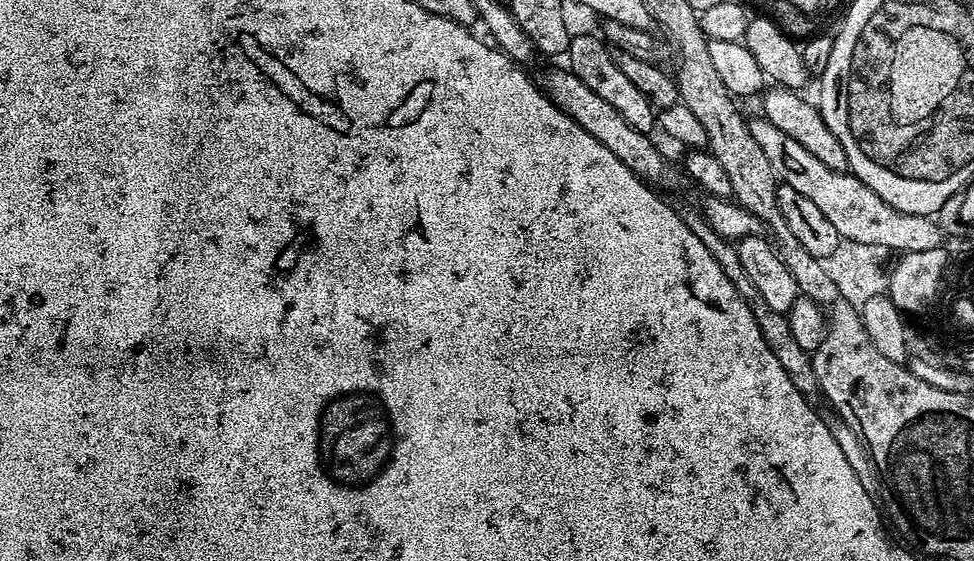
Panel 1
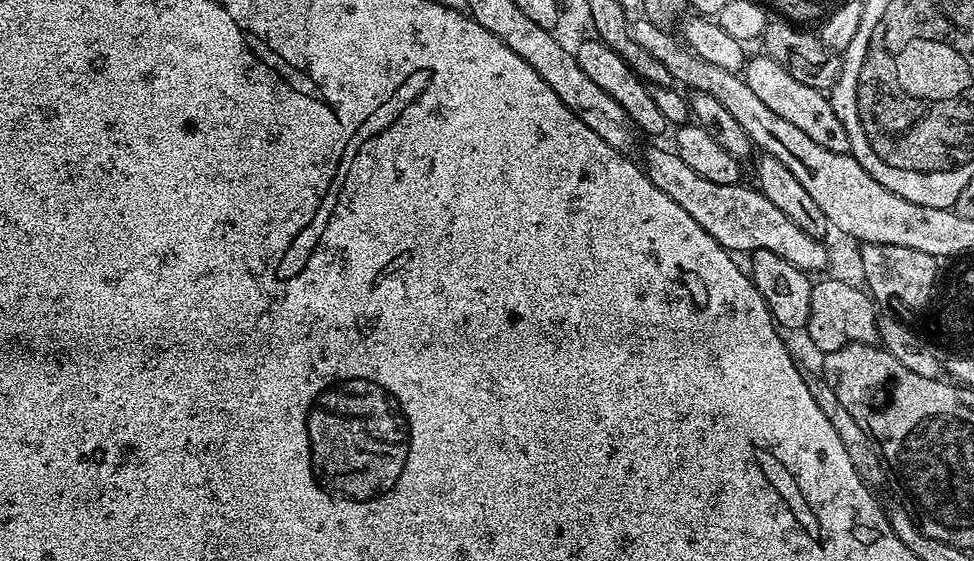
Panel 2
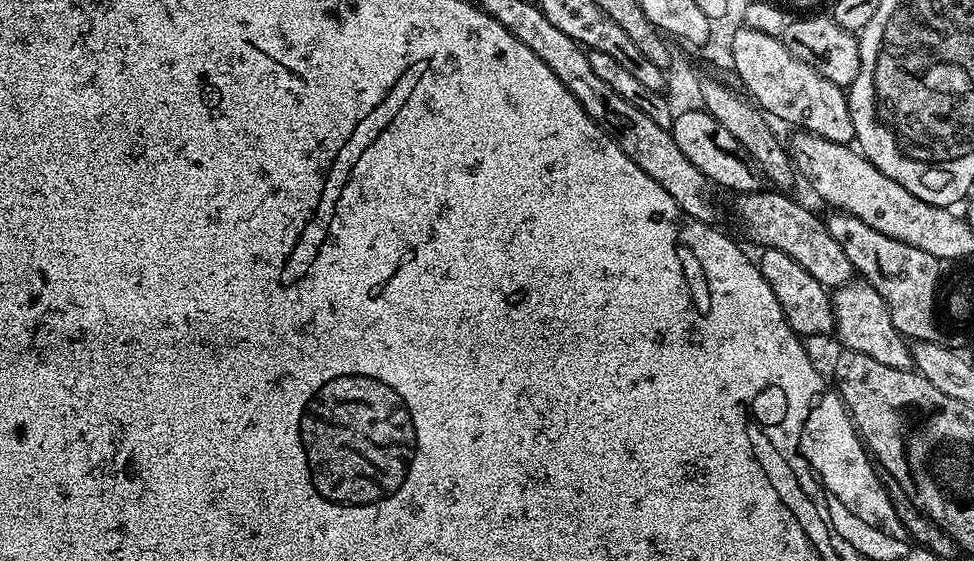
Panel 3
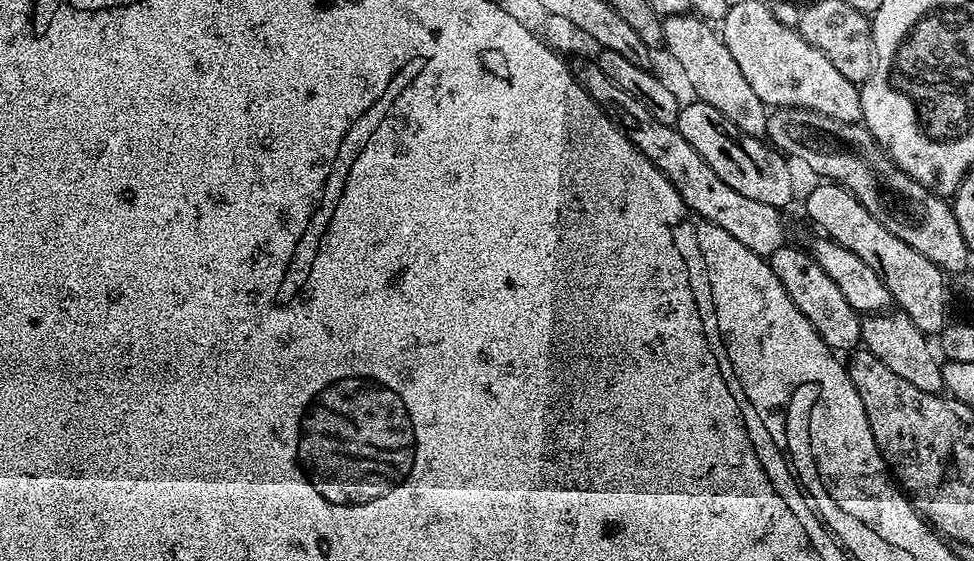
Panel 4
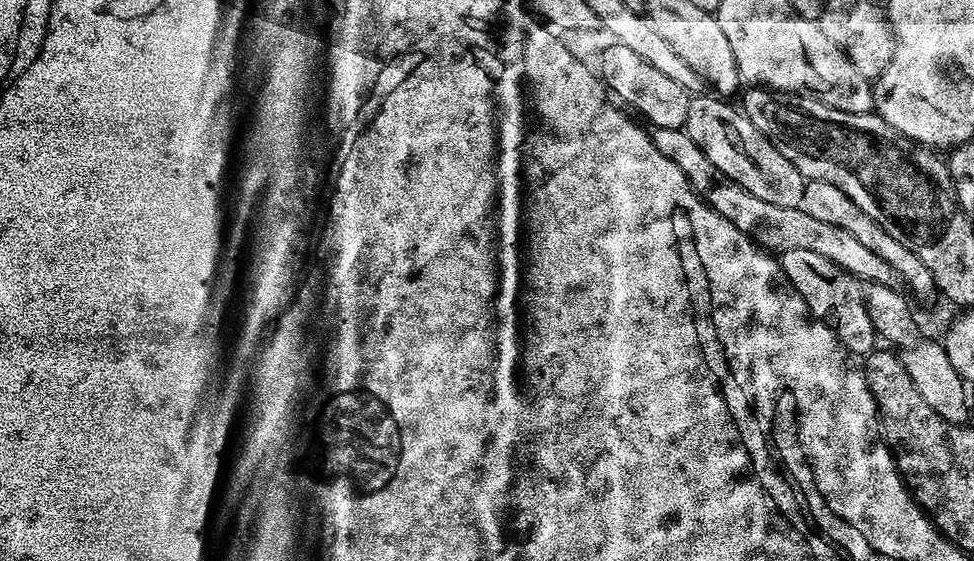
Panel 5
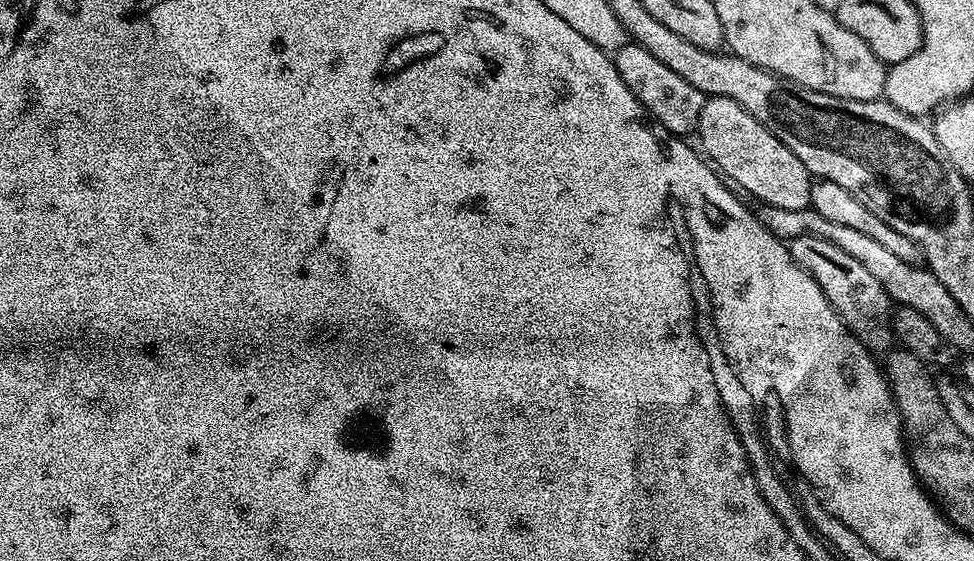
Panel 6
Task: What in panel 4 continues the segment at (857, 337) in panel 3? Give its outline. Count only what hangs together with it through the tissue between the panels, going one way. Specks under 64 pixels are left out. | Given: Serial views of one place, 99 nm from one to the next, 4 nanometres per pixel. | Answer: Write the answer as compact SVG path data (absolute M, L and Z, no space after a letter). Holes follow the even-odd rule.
M899 310L889 311L887 314L868 314L860 321L860 338L863 347L878 362L886 362L898 378L906 378L910 386L918 386L918 390L944 392L944 379L942 378L942 364L938 359L932 357L932 348L928 345L929 337L907 316L905 312Z

